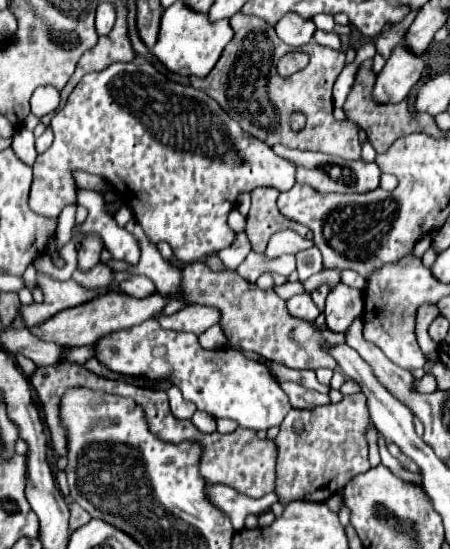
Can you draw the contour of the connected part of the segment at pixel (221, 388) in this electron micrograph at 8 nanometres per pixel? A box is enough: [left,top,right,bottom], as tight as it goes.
[95,318,291,430]

